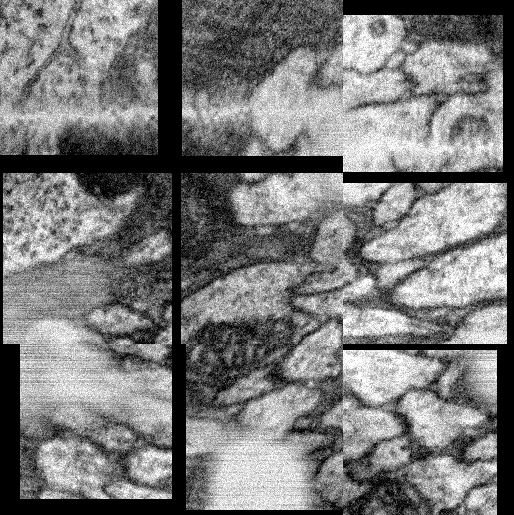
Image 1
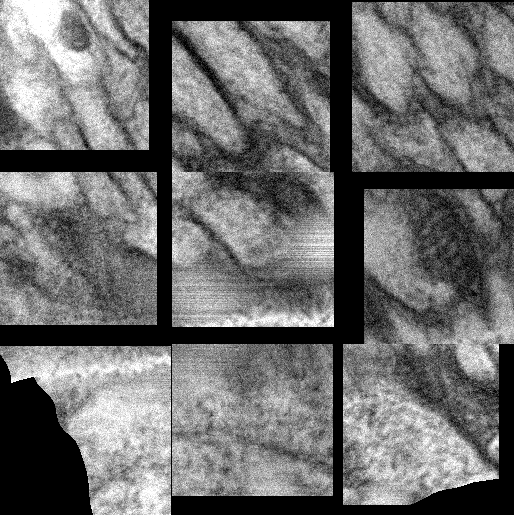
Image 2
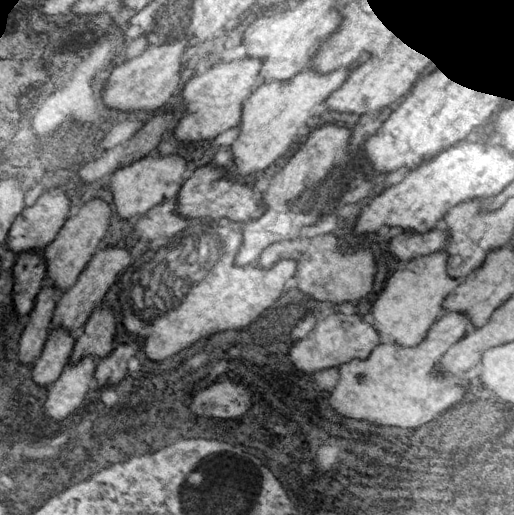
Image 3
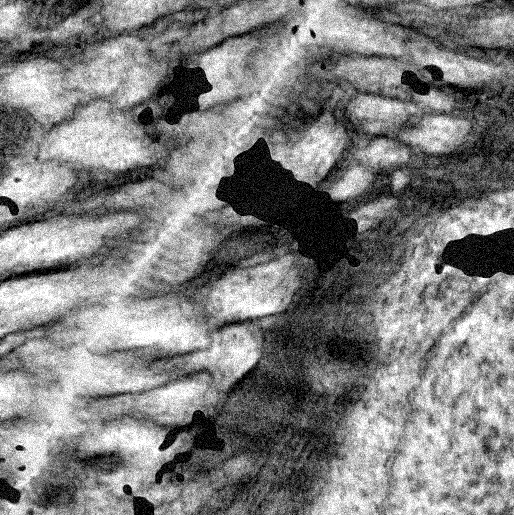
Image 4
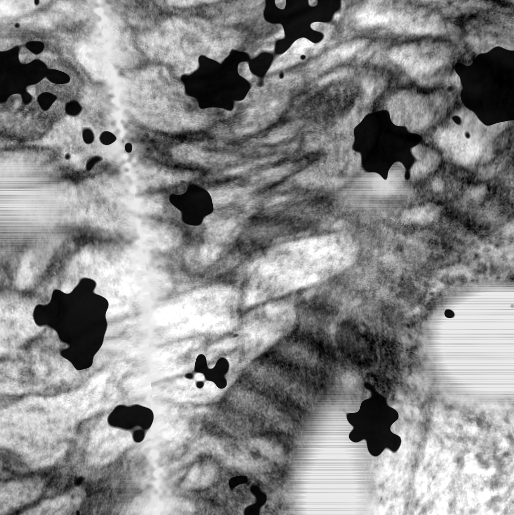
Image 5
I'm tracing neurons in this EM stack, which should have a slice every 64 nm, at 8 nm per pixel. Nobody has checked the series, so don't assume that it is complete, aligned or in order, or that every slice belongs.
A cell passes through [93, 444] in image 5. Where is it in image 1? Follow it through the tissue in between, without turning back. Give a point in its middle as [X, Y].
[445, 67]

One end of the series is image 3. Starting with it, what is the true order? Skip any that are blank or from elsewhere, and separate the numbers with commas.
3, 1, 2, 4, 5

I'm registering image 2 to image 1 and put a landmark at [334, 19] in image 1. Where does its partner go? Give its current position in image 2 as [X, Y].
[70, 213]

